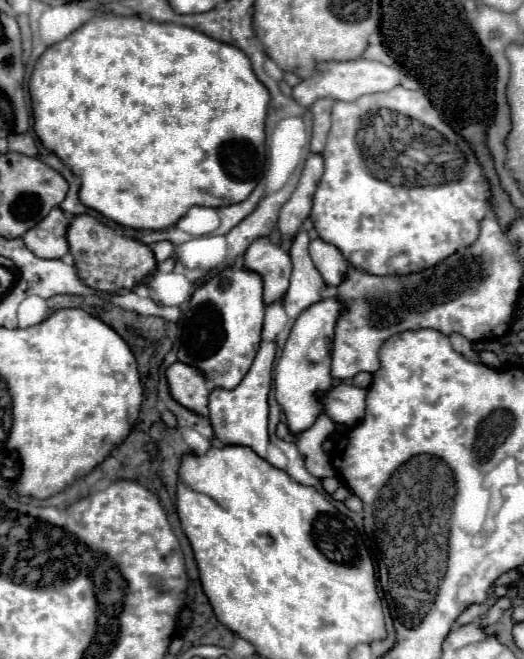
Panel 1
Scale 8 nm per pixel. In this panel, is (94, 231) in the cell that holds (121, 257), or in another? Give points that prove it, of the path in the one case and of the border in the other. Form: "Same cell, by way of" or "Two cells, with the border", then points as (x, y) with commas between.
Same cell, by way of (118, 244)

